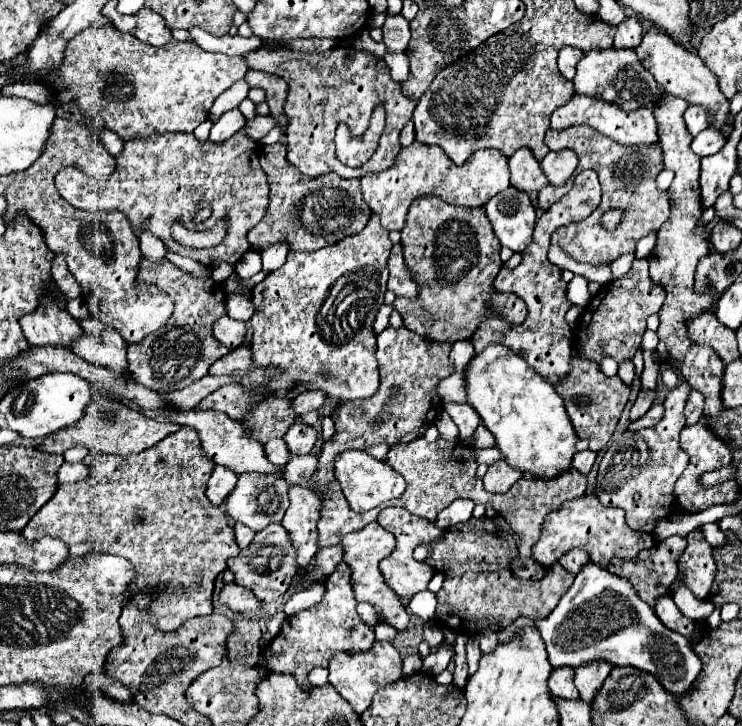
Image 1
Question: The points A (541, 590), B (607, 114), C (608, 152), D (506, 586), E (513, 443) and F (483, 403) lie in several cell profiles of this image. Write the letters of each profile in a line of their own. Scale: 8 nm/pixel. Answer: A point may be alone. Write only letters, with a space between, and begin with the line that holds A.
A D
B
C
E F

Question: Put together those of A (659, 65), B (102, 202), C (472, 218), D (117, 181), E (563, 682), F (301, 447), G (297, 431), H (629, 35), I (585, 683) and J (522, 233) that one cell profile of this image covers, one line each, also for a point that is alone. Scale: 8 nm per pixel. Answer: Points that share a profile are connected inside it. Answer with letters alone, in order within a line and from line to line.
A
B D
C
E
F G
H
I
J

